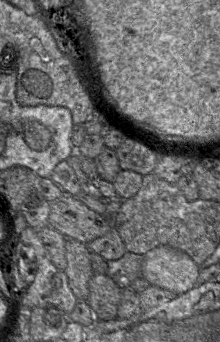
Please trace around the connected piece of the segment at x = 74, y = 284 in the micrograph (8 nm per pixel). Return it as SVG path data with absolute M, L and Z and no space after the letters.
M67 239L65 252L67 267L64 272L68 276L69 286L78 301L88 301L89 280L94 274L90 261L90 250L86 244L78 240Z

